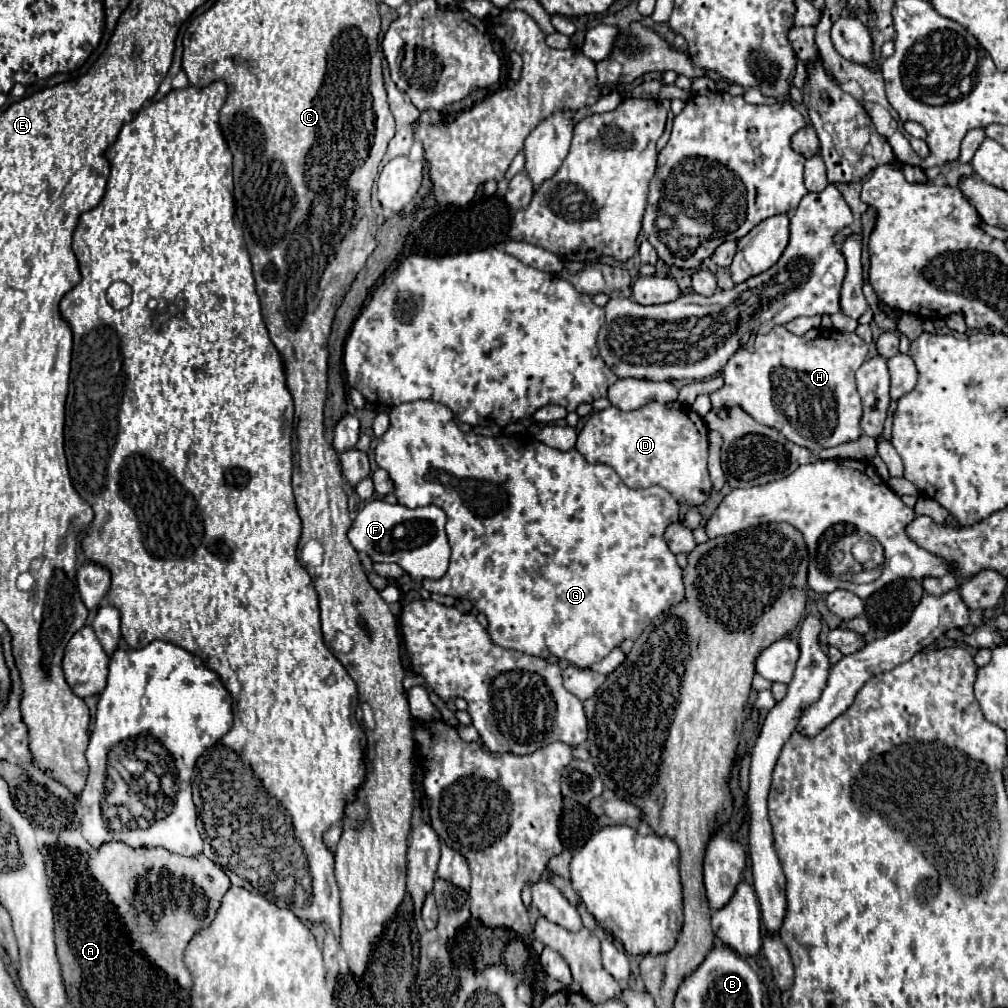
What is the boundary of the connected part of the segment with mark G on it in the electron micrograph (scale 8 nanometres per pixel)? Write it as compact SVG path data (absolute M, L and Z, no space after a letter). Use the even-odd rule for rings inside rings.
M414 401L402 403L390 411L390 427L378 439L376 445L376 463L378 467L386 469L396 485L396 495L402 505L410 509L418 505L436 505L446 511L448 523L446 533L452 547L450 567L442 579L430 581L426 579L422 585L430 593L452 595L456 599L468 599L472 605L486 615L488 619L488 635L494 645L504 649L522 651L536 657L550 657L556 655L558 659L570 661L576 667L590 667L592 663L602 661L614 647L618 647L624 639L636 639L640 633L650 625L650 621L660 615L662 611L670 609L672 605L684 599L684 583L682 583L682 569L676 563L676 555L668 549L664 541L664 529L678 521L678 501L662 487L646 487L646 489L630 489L622 483L616 471L608 465L592 465L588 463L576 449L572 451L558 451L540 441L532 439L512 439L512 437L482 437L474 433L462 433L458 425L452 421L454 415L446 405L434 401Z

